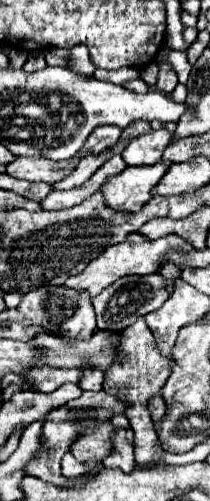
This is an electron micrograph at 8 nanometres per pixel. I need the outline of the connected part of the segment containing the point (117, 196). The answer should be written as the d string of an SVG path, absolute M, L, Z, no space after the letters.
M150 165L150 167L126 167L120 175L114 175L100 189L104 195L104 203L114 211L136 213L144 207L144 203L152 197L152 187L166 173L166 165Z

